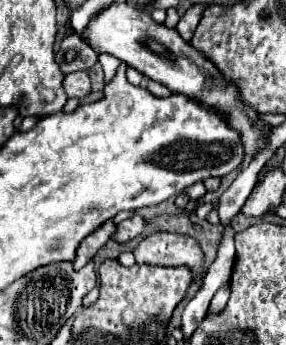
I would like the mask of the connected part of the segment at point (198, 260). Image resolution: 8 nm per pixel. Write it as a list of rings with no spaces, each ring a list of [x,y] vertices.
[[[153,233],[145,237],[133,251],[137,263],[145,265],[187,265],[193,271],[193,281],[202,285],[207,273],[203,252],[194,238],[177,233]]]

